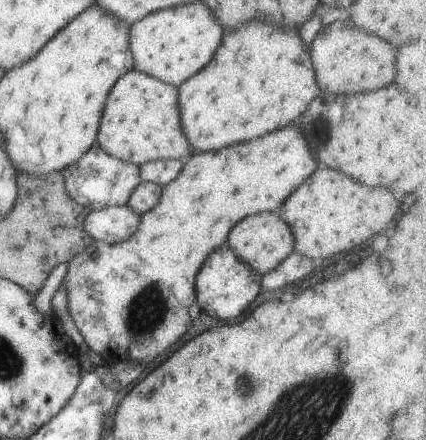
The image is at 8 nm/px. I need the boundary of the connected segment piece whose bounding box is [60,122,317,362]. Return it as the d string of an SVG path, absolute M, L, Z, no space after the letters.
M297 122L289 123L287 126L269 131L257 138L252 138L243 142L233 143L232 145L221 147L219 150L201 151L193 153L184 160L183 166L179 174L171 182L162 186L160 199L155 203L155 206L146 213L140 215L137 225L137 230L123 242L107 243L103 240L92 240L81 252L78 252L67 263L67 270L60 284L67 291L67 308L69 314L79 330L86 346L89 350L97 354L103 354L107 351L117 356L119 361L145 361L150 362L161 350L165 350L167 346L171 346L181 334L185 332L185 326L190 322L187 307L194 300L195 285L194 280L197 274L197 269L205 260L205 257L217 247L225 245L225 240L229 231L241 218L247 215L262 212L276 212L280 204L317 168L315 158L311 154L311 150L307 148L305 137L301 136L302 132Z

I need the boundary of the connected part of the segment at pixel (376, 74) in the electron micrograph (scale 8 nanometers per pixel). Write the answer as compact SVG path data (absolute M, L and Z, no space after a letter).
M347 22L323 26L308 48L315 80L325 94L355 94L389 86L395 78L395 48Z

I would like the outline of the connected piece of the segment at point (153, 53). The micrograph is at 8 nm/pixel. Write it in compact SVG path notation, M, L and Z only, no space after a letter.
M201 1L153 11L129 27L128 45L132 54L132 68L176 87L200 71L213 58L214 50L221 42L221 26L209 7Z

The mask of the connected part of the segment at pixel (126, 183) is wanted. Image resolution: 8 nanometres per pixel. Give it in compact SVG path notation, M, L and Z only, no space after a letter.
M96 141L62 171L66 193L79 206L95 211L110 206L125 205L131 191L140 183L139 166L107 154Z

